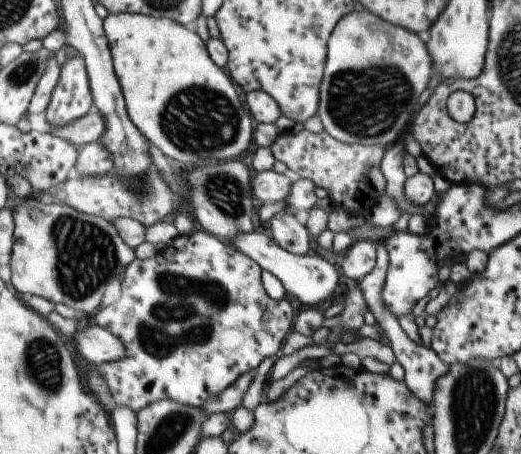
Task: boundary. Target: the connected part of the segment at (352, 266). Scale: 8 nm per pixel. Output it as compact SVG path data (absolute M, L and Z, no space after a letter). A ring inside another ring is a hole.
M361 240L352 243L344 254L344 259L340 264L340 270L346 278L351 280L366 279L367 275L373 274L377 269L377 250L374 241Z

